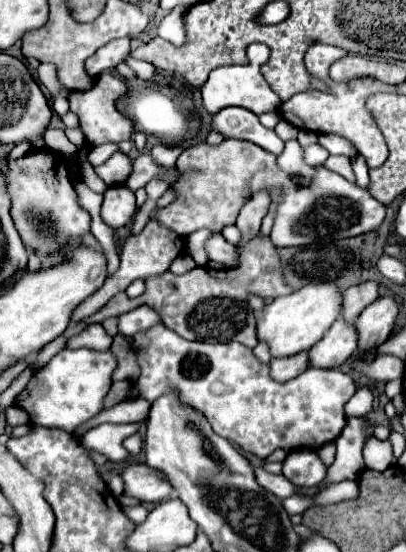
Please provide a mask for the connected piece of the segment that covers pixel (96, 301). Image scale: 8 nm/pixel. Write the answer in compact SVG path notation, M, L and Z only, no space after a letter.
M149 221L147 227L139 233L139 235L129 235L123 243L123 251L119 255L121 259L121 265L119 269L113 273L113 275L107 275L105 283L93 293L89 295L83 303L79 303L79 307L75 307L73 315L71 315L71 323L79 323L87 317L91 317L93 313L97 313L113 295L125 291L133 281L141 279L149 279L149 277L155 277L155 275L163 275L169 271L169 265L173 263L173 259L183 251L183 239L179 235L175 235L173 231L167 231L165 227L161 227L157 221Z

